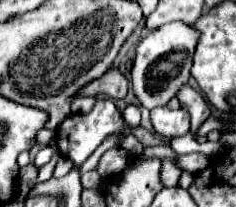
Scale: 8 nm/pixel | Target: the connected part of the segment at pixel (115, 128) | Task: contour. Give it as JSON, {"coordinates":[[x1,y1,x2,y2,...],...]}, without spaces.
{"coordinates":[[99,95,97,97,97,103,93,105,91,113,87,115,69,115,61,125,59,125,59,131,57,131,57,137,59,137,59,151,61,155,69,157,75,165,81,165,97,147,99,143,111,135,111,133,119,133,119,131,125,131,125,139,121,141,121,147,127,149,129,153,143,153,143,145,131,135,129,127,125,125,119,109,115,107,113,99,107,99,105,95]]}

